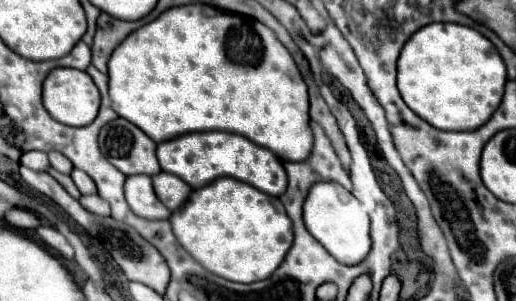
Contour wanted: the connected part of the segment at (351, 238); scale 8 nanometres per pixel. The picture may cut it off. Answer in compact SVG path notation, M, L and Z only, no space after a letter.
M335 182L313 184L303 204L303 222L311 236L315 236L315 240L319 240L325 246L325 250L343 264L357 264L371 250L369 216L365 208L359 204L359 200L341 184Z

